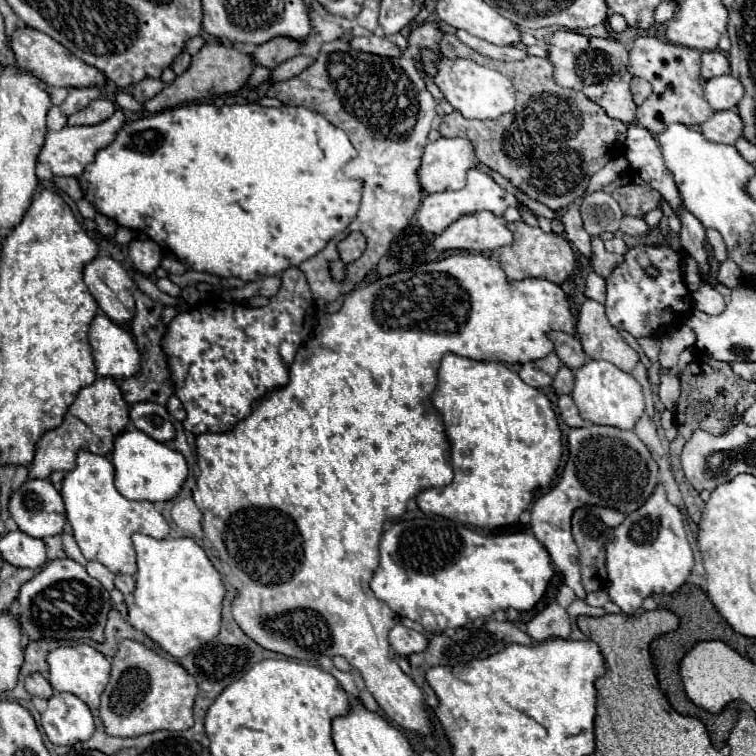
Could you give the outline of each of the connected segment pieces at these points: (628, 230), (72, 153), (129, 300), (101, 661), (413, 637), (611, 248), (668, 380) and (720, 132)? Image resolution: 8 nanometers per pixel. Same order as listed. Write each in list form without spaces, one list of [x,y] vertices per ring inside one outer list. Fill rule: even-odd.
[[[625,215],[621,219],[621,231],[625,235],[633,235],[633,237],[641,237],[641,235],[647,235],[649,233],[649,227],[643,219],[637,219],[637,217],[631,217],[631,215]]]
[[[117,109],[105,123],[97,125],[77,125],[77,127],[65,127],[61,131],[49,131],[45,137],[45,145],[39,153],[39,163],[49,165],[53,175],[57,177],[81,177],[85,165],[89,165],[95,157],[95,153],[107,145],[113,143],[121,127],[125,125],[125,115],[121,109]]]
[[[97,257],[85,267],[85,283],[103,313],[117,325],[125,325],[135,315],[135,283],[123,265],[111,257]]]
[[[77,645],[77,647],[59,647],[49,653],[49,683],[55,691],[65,691],[77,695],[91,711],[99,707],[99,697],[109,683],[109,671],[111,663],[93,647],[89,645]]]
[[[401,623],[395,625],[391,631],[389,631],[389,645],[403,657],[411,655],[411,653],[419,653],[419,651],[425,651],[427,647],[427,639],[413,631],[413,629],[407,629],[403,627]]]
[[[615,237],[615,239],[611,239],[611,241],[605,241],[605,249],[607,249],[609,253],[617,253],[617,255],[625,255],[625,253],[629,251],[627,243],[625,243],[621,237]]]
[[[661,373],[661,387],[659,387],[659,397],[663,401],[663,405],[667,409],[675,409],[677,407],[677,399],[679,399],[679,377],[677,375],[669,375],[669,373]]]
[[[733,109],[717,111],[699,129],[701,129],[701,133],[707,139],[713,139],[715,143],[729,143],[729,145],[733,145],[741,137],[741,133],[743,133],[743,121],[741,121],[741,117]]]

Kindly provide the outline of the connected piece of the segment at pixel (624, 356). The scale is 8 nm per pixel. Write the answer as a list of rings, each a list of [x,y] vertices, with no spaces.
[[[587,299],[581,305],[577,319],[577,335],[589,359],[609,361],[623,371],[631,371],[639,361],[637,351],[623,341],[621,333],[609,323],[605,307],[597,301]]]

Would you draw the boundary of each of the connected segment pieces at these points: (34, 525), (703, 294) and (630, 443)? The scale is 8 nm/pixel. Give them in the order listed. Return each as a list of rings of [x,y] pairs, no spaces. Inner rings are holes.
[[[31,479],[11,495],[9,513],[17,527],[35,539],[63,533],[67,521],[59,491],[47,479]]]
[[[707,281],[701,283],[701,287],[691,295],[693,299],[693,305],[699,309],[699,311],[705,311],[709,315],[719,315],[723,309],[725,309],[725,299],[721,293],[717,293]]]
[[[585,425],[569,431],[569,455],[559,483],[539,497],[531,509],[531,531],[535,539],[547,549],[553,565],[563,573],[565,583],[579,599],[585,599],[585,589],[579,575],[579,549],[573,547],[571,515],[585,503],[605,505],[631,513],[653,493],[657,485],[657,463],[649,449],[633,431],[623,431],[605,425]]]

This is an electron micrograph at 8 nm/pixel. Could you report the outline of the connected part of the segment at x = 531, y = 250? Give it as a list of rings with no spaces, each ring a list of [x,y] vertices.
[[[523,221],[507,223],[507,227],[513,231],[515,241],[507,247],[495,249],[491,255],[501,263],[501,269],[505,271],[507,279],[529,279],[529,277],[541,277],[555,285],[561,285],[569,275],[575,271],[575,253],[565,237],[559,237],[555,233],[545,233],[539,227],[531,227]]]

